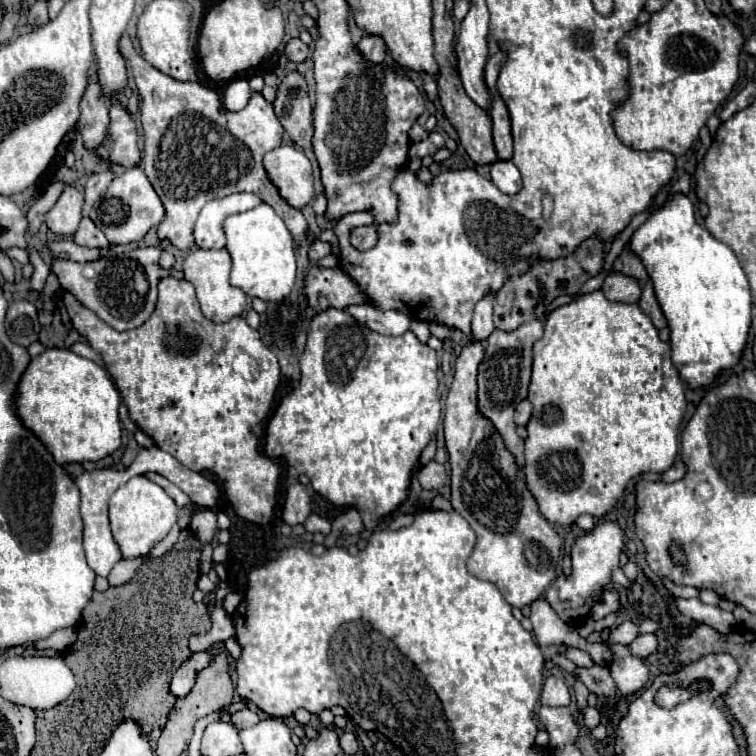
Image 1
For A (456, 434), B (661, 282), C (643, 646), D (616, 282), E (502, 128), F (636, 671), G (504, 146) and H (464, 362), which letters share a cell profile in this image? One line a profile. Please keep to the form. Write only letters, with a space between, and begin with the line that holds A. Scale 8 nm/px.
A H
B
C
D
E G
F

